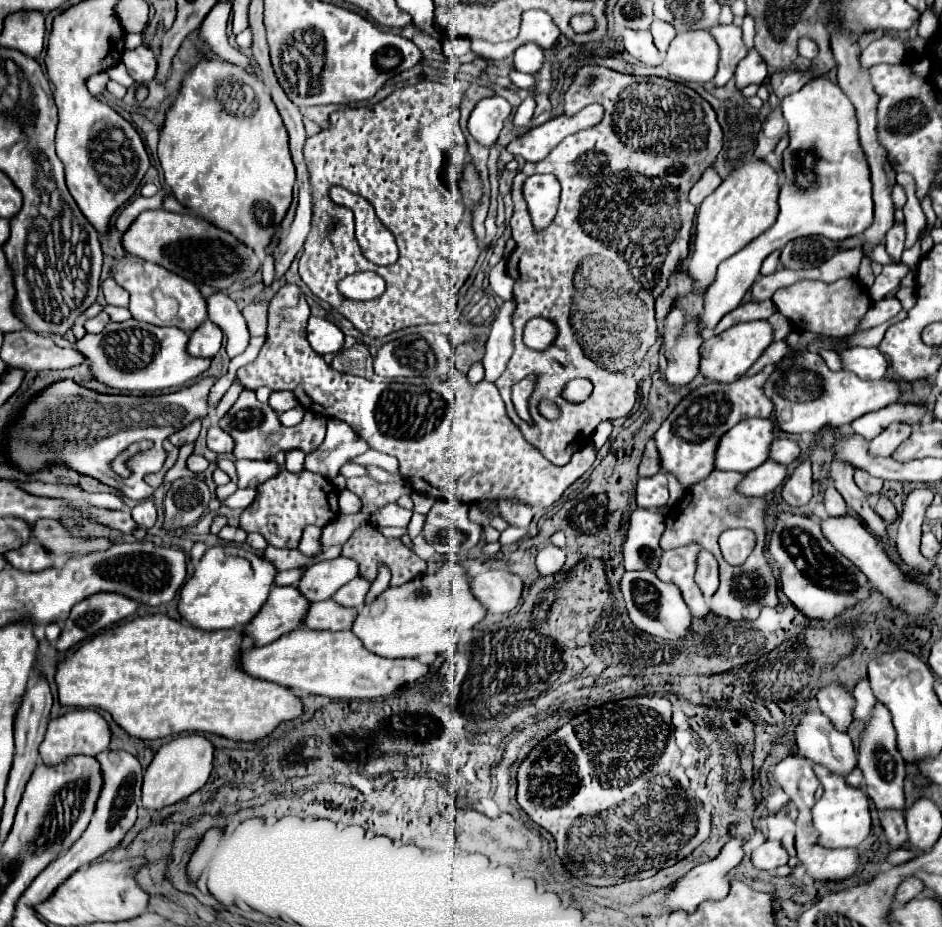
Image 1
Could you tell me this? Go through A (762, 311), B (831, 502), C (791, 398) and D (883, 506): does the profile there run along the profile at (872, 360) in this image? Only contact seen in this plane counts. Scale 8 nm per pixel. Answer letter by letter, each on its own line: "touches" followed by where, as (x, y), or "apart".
A: apart
B: apart
C: touches (861, 377)
D: apart

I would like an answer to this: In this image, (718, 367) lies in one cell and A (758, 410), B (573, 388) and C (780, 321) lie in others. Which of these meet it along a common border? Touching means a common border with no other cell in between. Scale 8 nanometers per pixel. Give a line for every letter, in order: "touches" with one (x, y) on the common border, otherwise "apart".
A: touches (726, 382)
B: apart
C: touches (772, 329)

